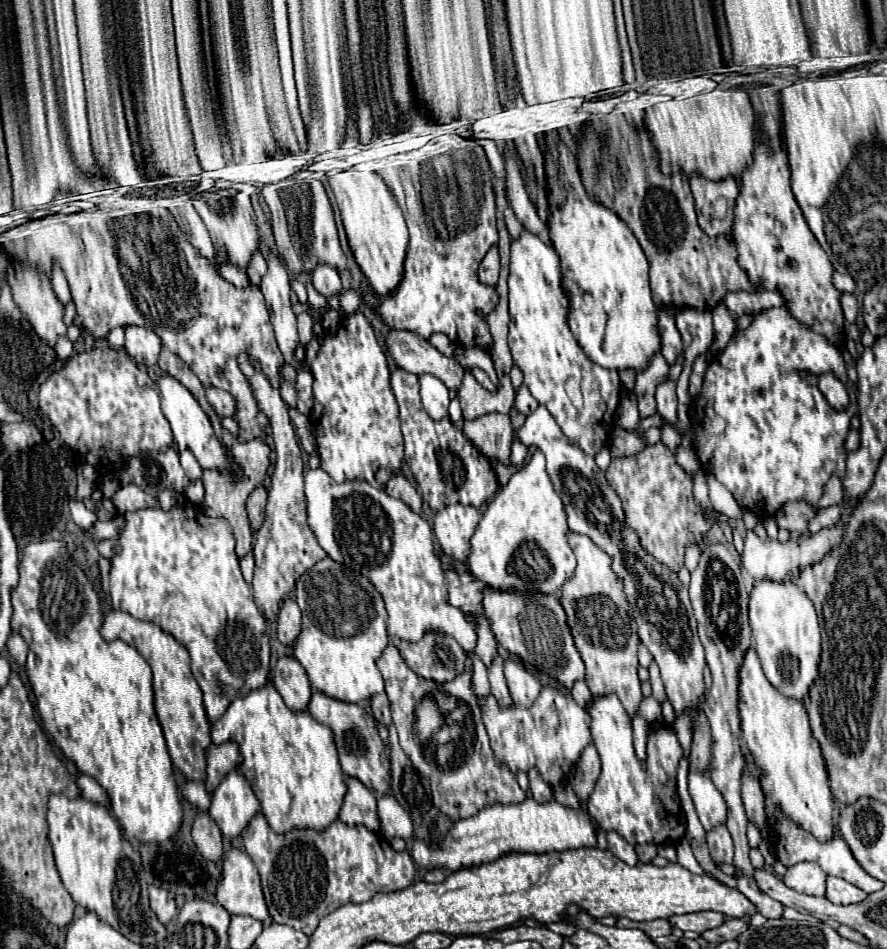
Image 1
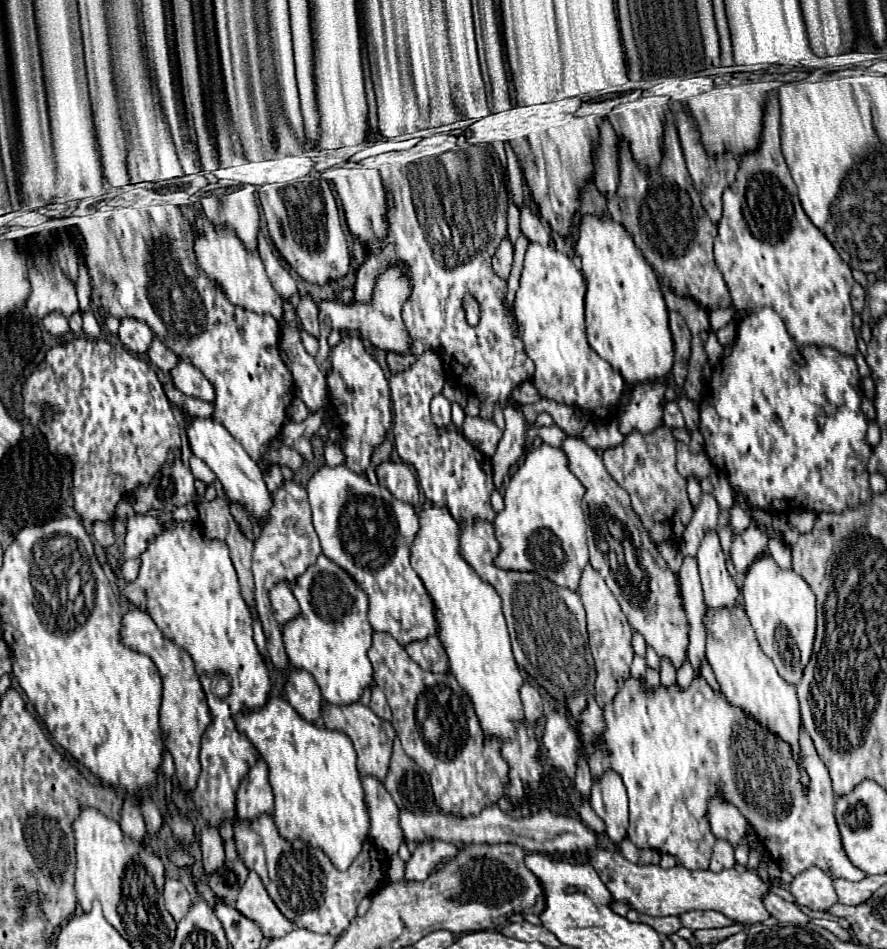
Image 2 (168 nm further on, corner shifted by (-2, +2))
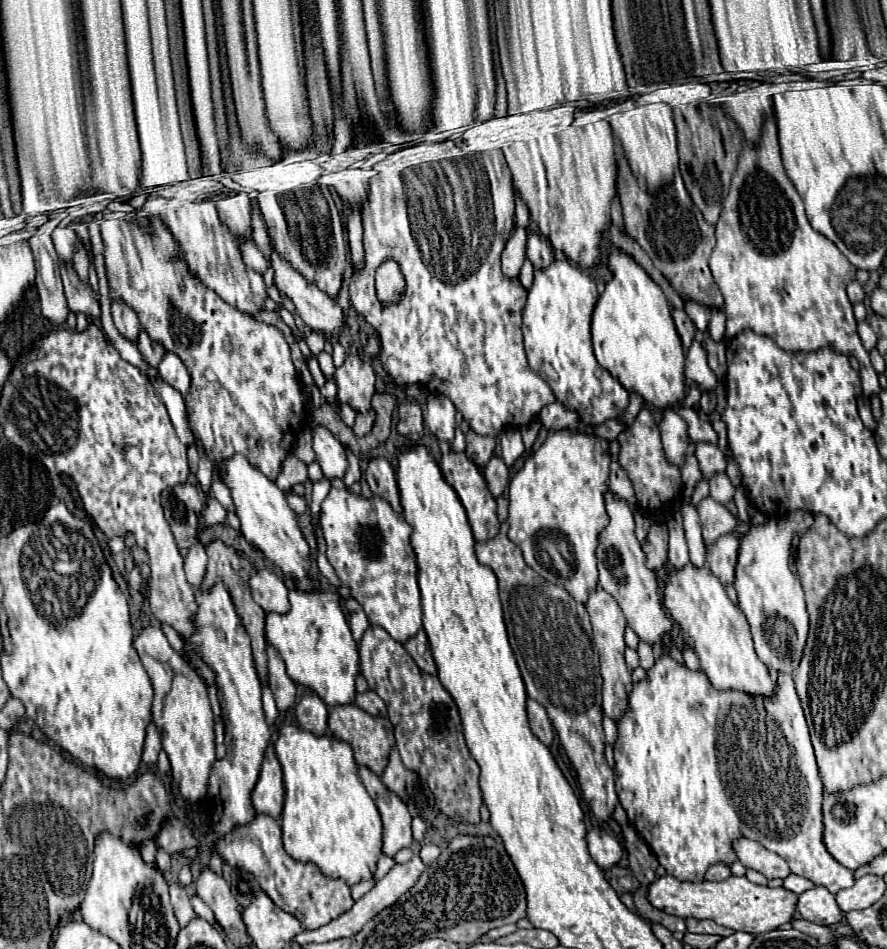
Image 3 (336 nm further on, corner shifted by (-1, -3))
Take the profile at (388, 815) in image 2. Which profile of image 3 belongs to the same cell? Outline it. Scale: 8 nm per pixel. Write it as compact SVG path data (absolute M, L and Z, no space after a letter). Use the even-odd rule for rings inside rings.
M359 768L359 776L383 820L383 848L381 850L385 856L393 858L401 848L411 846L413 842L411 814L407 812L407 806L399 800L399 796L389 792L369 768Z

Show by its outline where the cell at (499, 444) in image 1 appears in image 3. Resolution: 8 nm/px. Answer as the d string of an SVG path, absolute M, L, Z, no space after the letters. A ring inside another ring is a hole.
M469 430L467 434L467 456L479 466L483 468L491 456L493 456L493 450L495 450L495 440L491 436L479 436L475 434L473 430Z

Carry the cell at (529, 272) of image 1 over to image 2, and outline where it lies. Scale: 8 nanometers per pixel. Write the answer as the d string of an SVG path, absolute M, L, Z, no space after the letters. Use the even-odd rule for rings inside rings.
M530 243L528 251L526 251L520 289L516 291L514 317L518 323L520 337L524 341L524 349L536 365L536 373L534 373L532 383L540 389L542 397L578 407L580 411L592 415L602 401L614 401L614 409L616 409L620 397L624 395L626 383L624 383L622 375L618 371L614 371L602 357L598 357L596 351L592 351L592 347L586 341L584 295L586 295L584 275L572 263L572 259L568 255L556 251L554 247L542 247L538 243Z

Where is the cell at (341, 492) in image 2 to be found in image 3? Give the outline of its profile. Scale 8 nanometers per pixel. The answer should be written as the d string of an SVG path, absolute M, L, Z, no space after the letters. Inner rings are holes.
M331 488L329 496L321 502L321 530L327 544L327 560L363 606L369 624L379 624L401 644L413 638L421 628L421 596L417 566L409 548L413 528L405 518L395 514L387 500L379 496L375 496L373 510L373 498L363 498L349 488Z

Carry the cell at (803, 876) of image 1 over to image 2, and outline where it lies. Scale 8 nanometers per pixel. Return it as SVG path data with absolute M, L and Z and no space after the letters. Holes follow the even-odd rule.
M810 867L808 871L796 875L790 885L790 893L798 905L812 911L828 911L838 901L832 887L832 877L818 867Z

